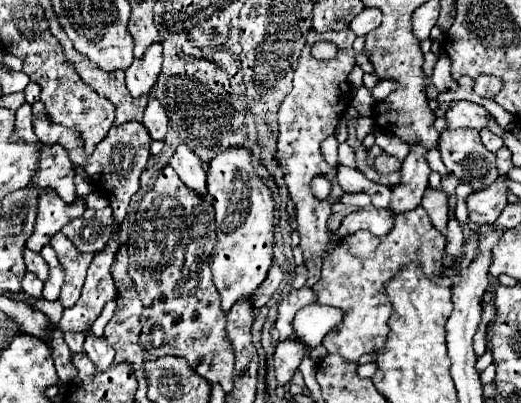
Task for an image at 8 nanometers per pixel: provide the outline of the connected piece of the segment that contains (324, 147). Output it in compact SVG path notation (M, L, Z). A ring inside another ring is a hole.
M331 135L331 137L327 137L323 143L321 143L321 153L323 153L323 157L325 157L325 161L329 163L329 165L337 165L337 139L335 139L335 135Z

